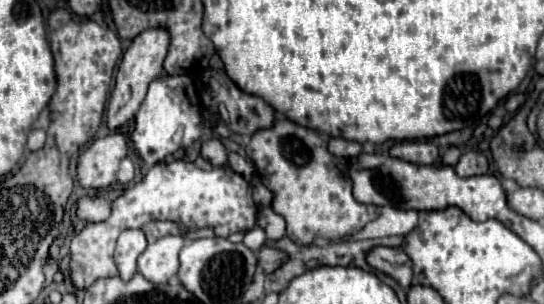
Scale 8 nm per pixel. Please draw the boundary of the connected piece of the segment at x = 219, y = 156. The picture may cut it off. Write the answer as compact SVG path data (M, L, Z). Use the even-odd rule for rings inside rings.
M208 139L200 145L200 157L204 157L206 161L210 161L214 167L218 165L226 165L228 159L226 159L226 151L220 143L220 139Z

